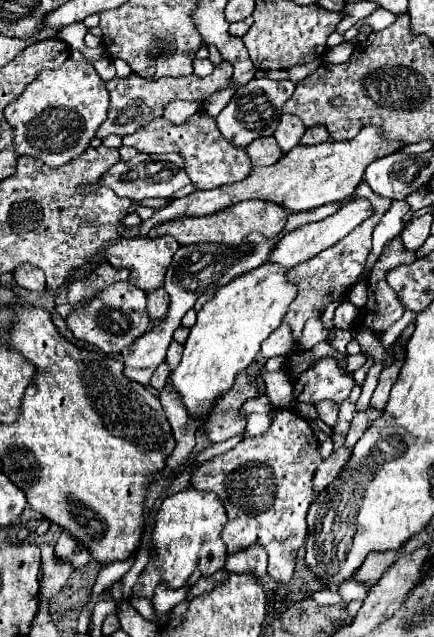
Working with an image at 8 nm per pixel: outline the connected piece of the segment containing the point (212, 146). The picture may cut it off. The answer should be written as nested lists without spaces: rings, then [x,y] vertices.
[[[205,110],[195,112],[183,124],[173,124],[163,116],[159,120],[151,120],[151,124],[139,128],[135,134],[125,136],[123,146],[131,146],[143,154],[167,154],[167,152],[181,154],[187,164],[187,176],[191,178],[197,190],[213,190],[225,184],[245,180],[245,176],[249,176],[253,168],[247,152],[225,140],[215,124],[215,118],[209,116]]]

